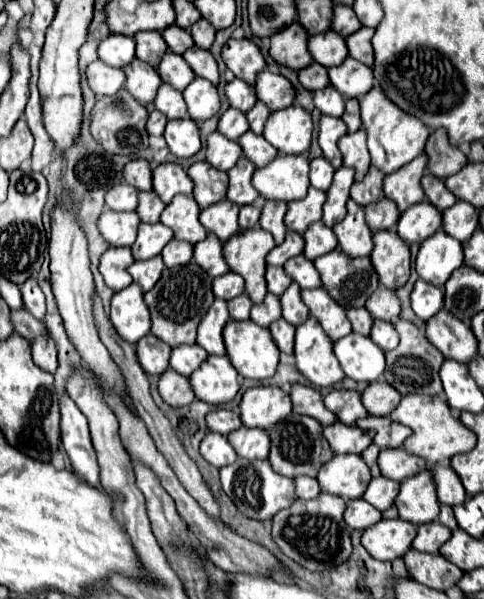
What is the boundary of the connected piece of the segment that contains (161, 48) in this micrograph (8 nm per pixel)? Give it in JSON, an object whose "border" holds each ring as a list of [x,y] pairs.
{"border":[[[141,31],[135,35],[135,41],[137,41],[135,57],[157,67],[161,63],[161,57],[167,51],[167,45],[165,45],[165,39],[161,37],[161,33],[159,31]]]}

